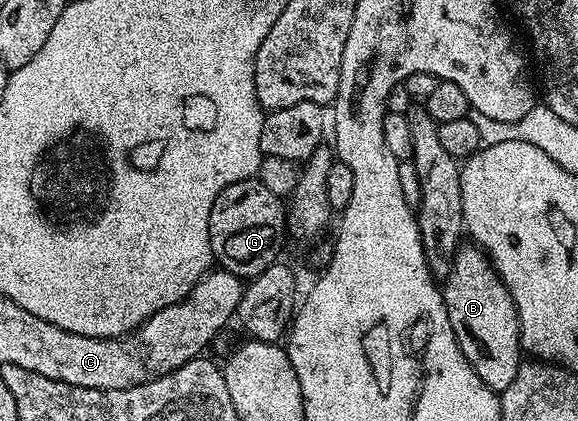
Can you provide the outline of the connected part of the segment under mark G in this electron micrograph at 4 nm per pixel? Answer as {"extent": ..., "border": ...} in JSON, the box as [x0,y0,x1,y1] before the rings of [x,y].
{"extent":[209,177,287,279],"border":[[[255,177],[233,183],[217,195],[213,203],[213,211],[209,211],[209,243],[214,264],[227,273],[232,273],[244,279],[257,276],[261,271],[280,260],[279,252],[283,249],[287,231],[287,211],[284,198],[273,195],[265,183]]]}

